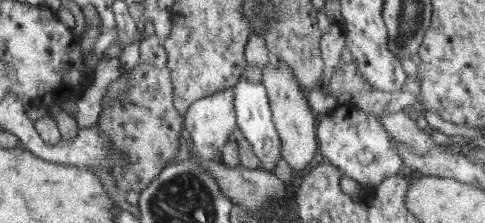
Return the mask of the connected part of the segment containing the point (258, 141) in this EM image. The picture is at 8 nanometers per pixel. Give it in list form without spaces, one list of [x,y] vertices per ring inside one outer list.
[[[242,75],[241,80],[233,86],[233,90],[236,90],[235,109],[237,129],[240,130],[248,139],[248,142],[252,144],[254,154],[256,154],[258,160],[260,160],[259,169],[274,174],[279,158],[281,157],[282,159],[282,152],[281,140],[271,117],[268,91],[262,83],[249,82],[246,79],[246,75]]]

